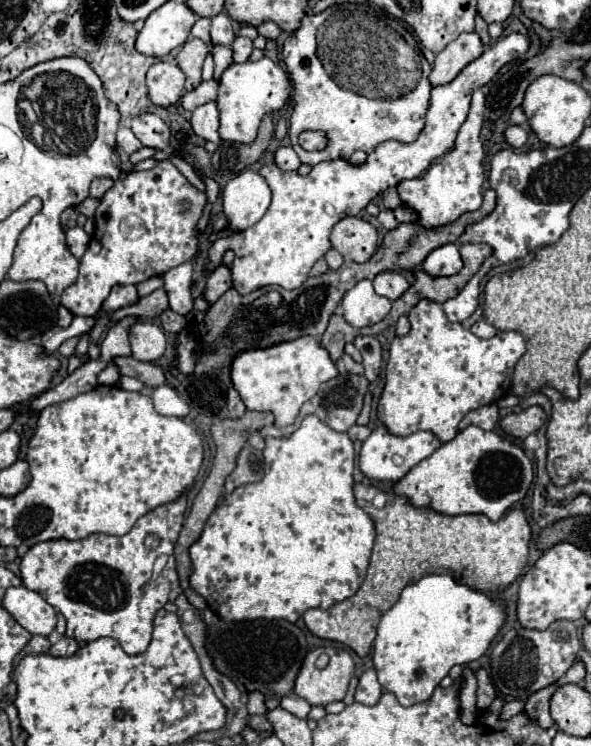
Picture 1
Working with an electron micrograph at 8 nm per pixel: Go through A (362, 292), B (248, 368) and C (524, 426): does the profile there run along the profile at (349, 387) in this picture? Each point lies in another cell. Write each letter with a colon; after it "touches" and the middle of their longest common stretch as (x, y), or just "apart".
A: apart
B: touches (317, 392)
C: apart

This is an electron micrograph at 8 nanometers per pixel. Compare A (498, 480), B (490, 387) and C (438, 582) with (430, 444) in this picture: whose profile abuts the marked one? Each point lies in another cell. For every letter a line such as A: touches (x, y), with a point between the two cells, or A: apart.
A: touches (418, 463)
B: touches (410, 433)
C: apart

